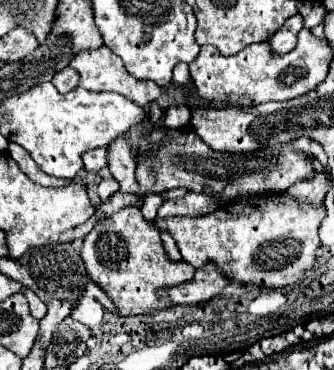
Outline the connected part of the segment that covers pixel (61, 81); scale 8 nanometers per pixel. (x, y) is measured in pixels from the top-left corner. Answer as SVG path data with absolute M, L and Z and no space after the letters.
M66 67L62 71L56 73L56 77L52 79L52 85L60 91L60 93L68 93L72 91L76 85L78 85L78 73L72 69L72 67Z

